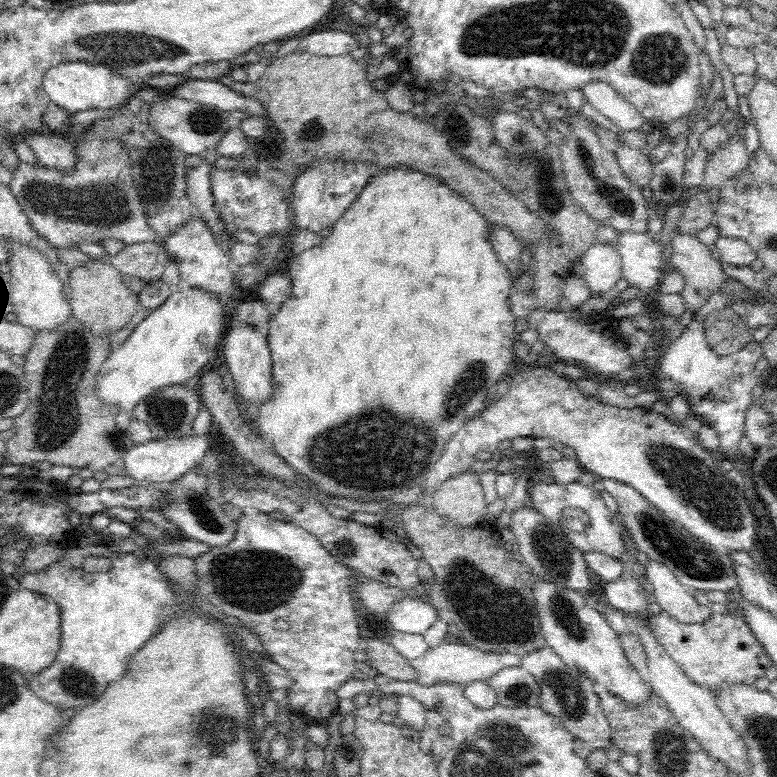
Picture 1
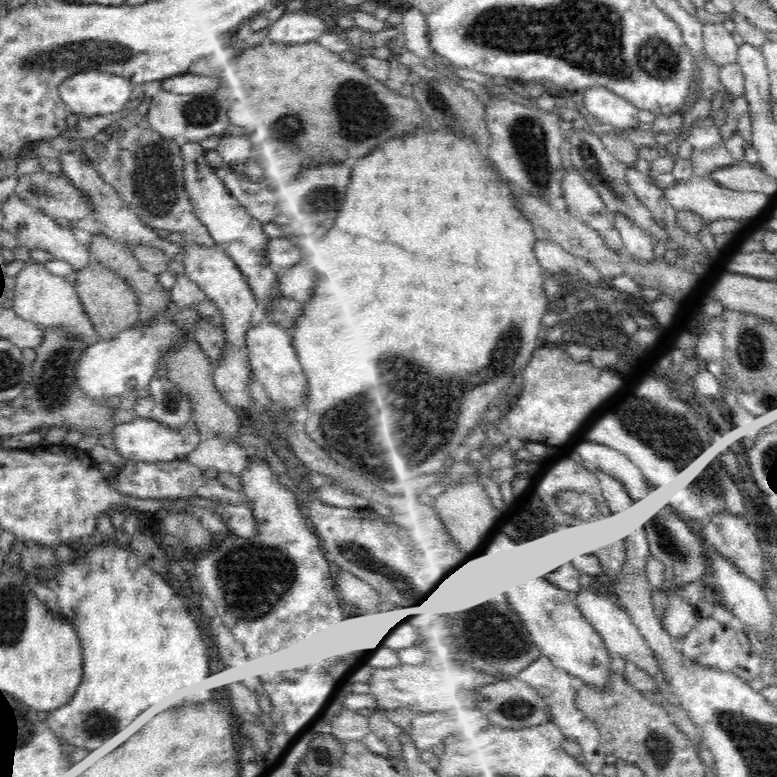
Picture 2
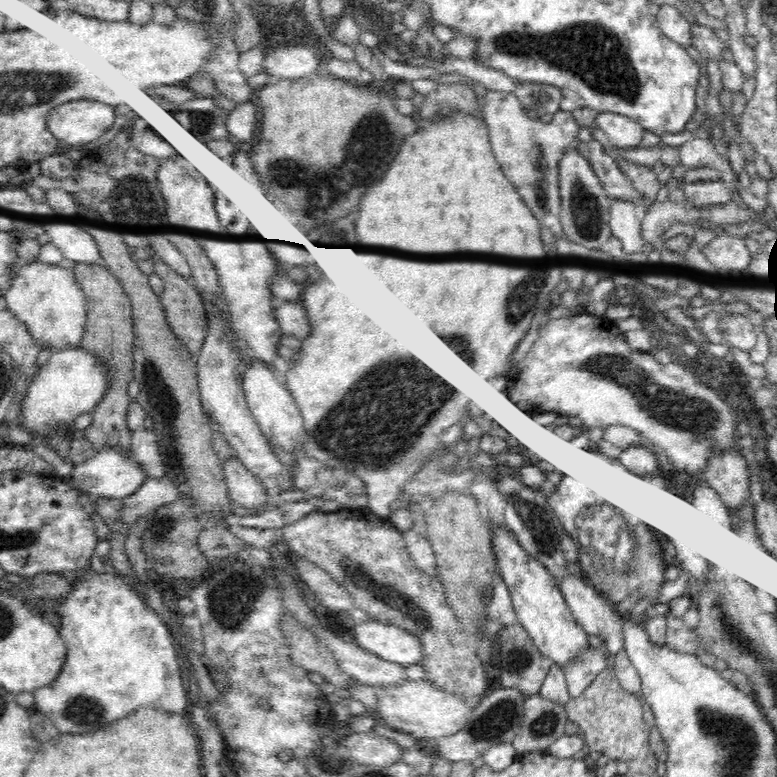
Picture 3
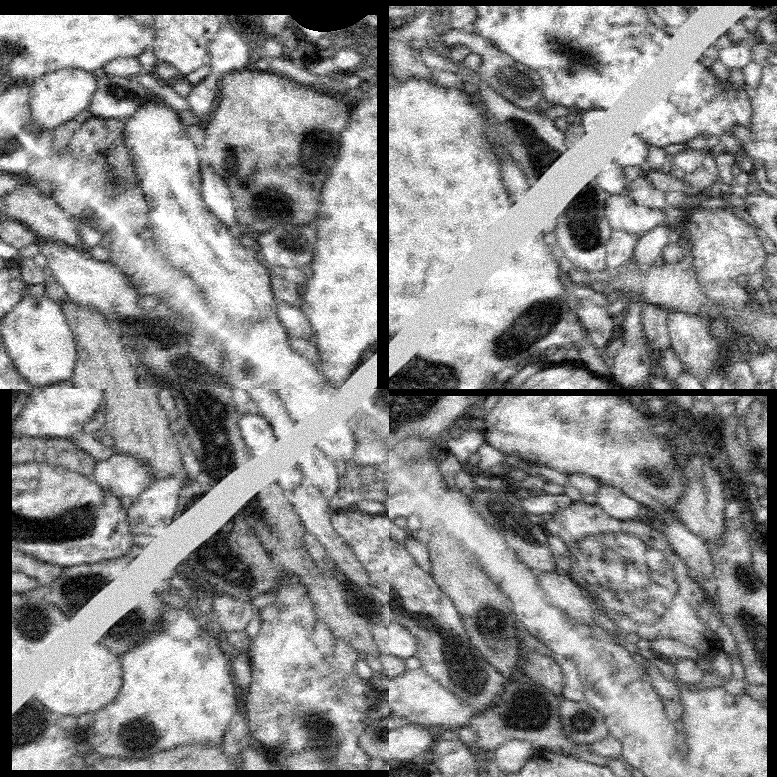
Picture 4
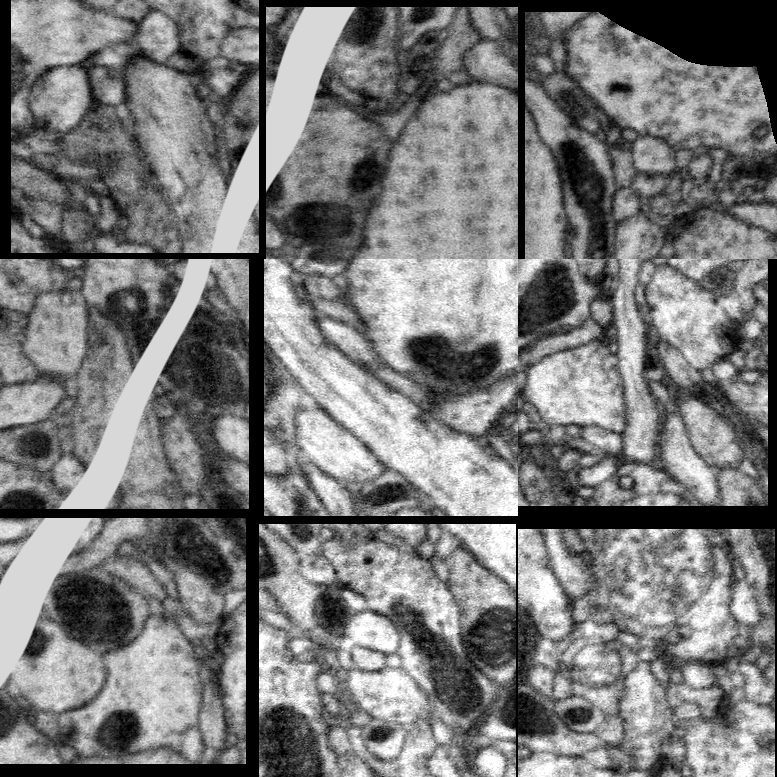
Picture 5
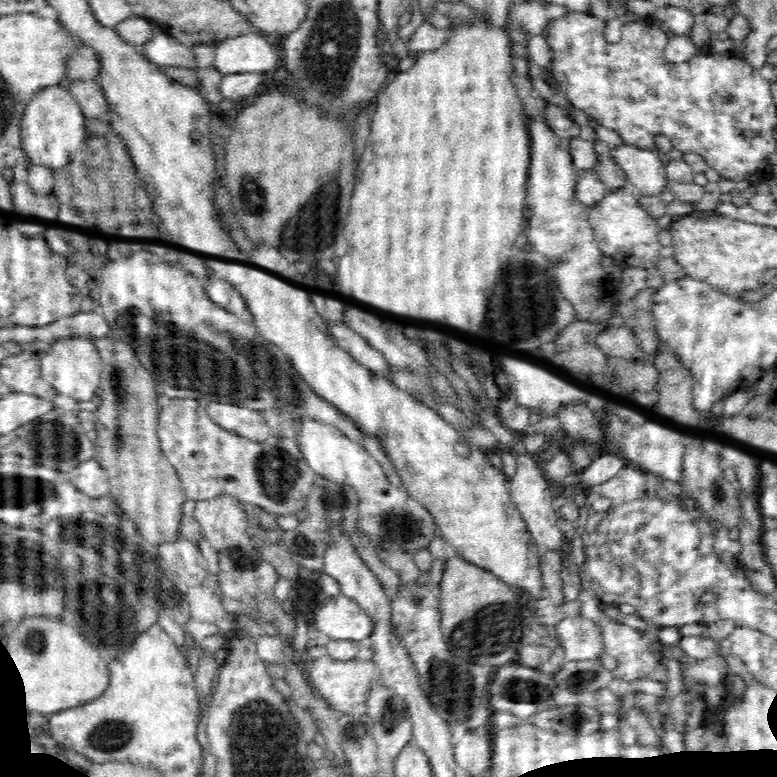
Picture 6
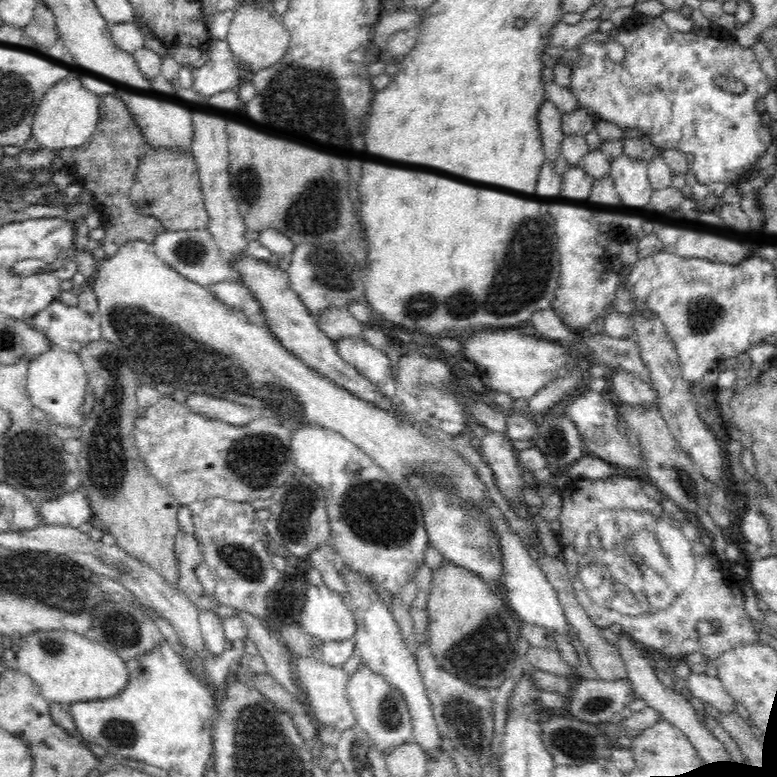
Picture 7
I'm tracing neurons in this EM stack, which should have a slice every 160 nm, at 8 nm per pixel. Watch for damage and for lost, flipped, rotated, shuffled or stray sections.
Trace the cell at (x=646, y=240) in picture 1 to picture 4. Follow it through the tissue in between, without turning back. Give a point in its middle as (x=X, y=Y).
(x=623, y=213)

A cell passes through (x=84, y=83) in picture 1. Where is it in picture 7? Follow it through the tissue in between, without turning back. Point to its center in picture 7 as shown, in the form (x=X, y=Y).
(x=67, y=117)

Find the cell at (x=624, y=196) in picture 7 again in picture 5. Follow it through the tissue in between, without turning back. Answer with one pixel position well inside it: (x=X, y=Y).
(x=652, y=157)

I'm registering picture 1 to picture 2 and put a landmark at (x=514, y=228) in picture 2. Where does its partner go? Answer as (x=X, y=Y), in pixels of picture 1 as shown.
(x=495, y=244)

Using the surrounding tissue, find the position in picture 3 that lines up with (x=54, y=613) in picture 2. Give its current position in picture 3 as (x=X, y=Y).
(x=32, y=608)

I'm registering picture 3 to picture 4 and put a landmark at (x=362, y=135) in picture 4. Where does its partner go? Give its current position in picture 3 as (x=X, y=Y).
(x=408, y=139)

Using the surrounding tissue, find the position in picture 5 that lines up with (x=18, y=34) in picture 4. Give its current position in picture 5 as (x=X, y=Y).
(x=19, y=27)

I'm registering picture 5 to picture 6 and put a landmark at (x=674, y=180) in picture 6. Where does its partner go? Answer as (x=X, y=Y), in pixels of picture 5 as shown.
(x=685, y=178)

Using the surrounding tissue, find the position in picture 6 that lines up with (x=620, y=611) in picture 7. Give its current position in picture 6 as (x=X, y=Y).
(x=628, y=593)

